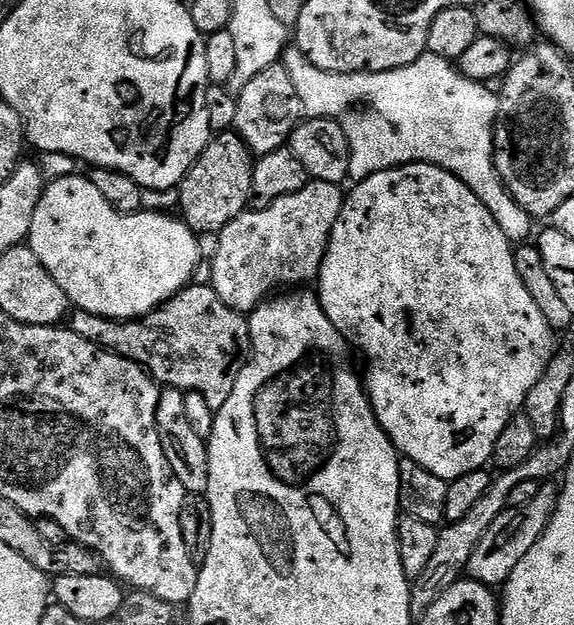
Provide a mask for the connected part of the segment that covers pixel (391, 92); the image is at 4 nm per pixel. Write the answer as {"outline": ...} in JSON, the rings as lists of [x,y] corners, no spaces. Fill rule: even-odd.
{"outline":[[[296,47],[286,48],[283,64],[299,91],[301,108],[309,117],[331,117],[343,127],[349,140],[351,167],[349,176],[354,182],[367,179],[379,171],[393,169],[397,165],[412,165],[414,161],[425,161],[454,173],[467,183],[481,200],[511,243],[525,243],[534,236],[535,219],[521,206],[520,201],[509,191],[501,172],[497,169],[497,158],[493,148],[493,134],[497,127],[497,116],[501,102],[488,84],[476,81],[461,72],[454,62],[431,52],[425,52],[415,63],[407,67],[392,69],[386,73],[332,73],[323,71],[303,55]]]}

